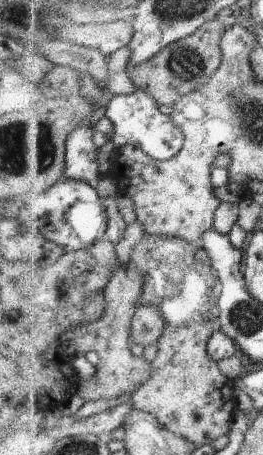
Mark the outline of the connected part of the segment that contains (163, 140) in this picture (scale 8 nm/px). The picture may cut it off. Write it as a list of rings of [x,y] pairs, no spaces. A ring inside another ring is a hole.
[[[139,90],[137,93],[115,95],[105,113],[115,126],[113,141],[116,149],[127,144],[141,145],[146,154],[161,161],[172,160],[184,151],[184,130],[176,126],[169,115],[161,112],[161,108],[149,92]]]

